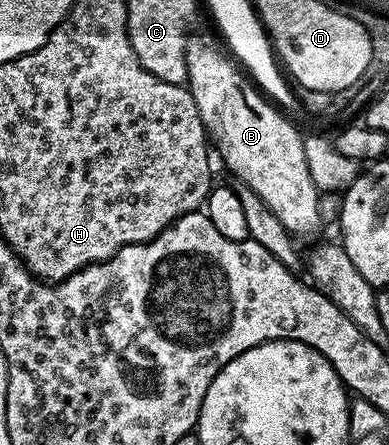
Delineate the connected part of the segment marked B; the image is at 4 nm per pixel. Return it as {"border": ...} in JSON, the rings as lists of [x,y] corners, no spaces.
{"border":[[[187,40],[186,85],[192,99],[196,99],[196,111],[200,111],[200,119],[204,123],[217,156],[218,153],[222,156],[223,163],[239,177],[237,180],[241,184],[256,191],[256,195],[260,195],[260,199],[264,199],[264,203],[268,203],[272,215],[276,215],[276,219],[280,219],[280,223],[291,235],[316,232],[322,225],[318,210],[320,190],[312,183],[312,175],[308,175],[308,163],[304,159],[303,134],[298,134],[297,127],[285,117],[287,114],[275,108],[251,84],[247,74],[229,56],[226,57],[221,57],[212,46],[205,45],[202,41]]]}

